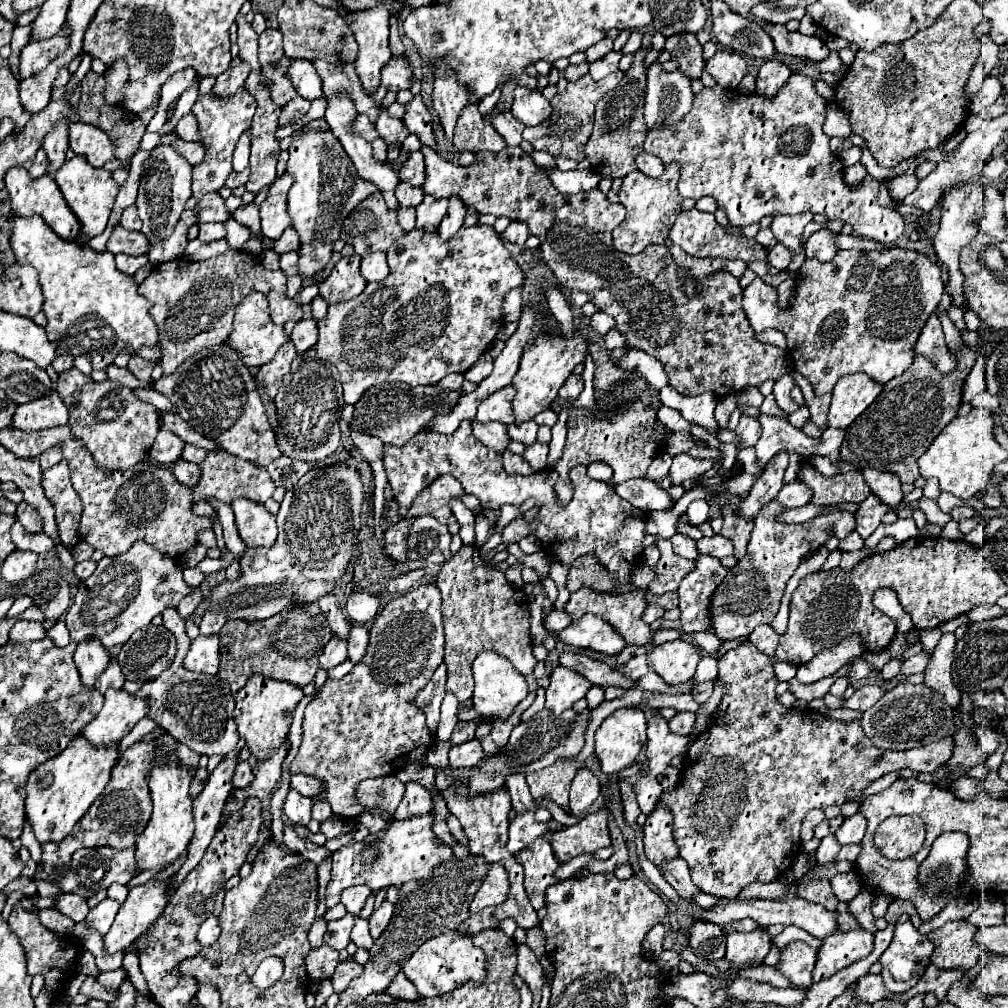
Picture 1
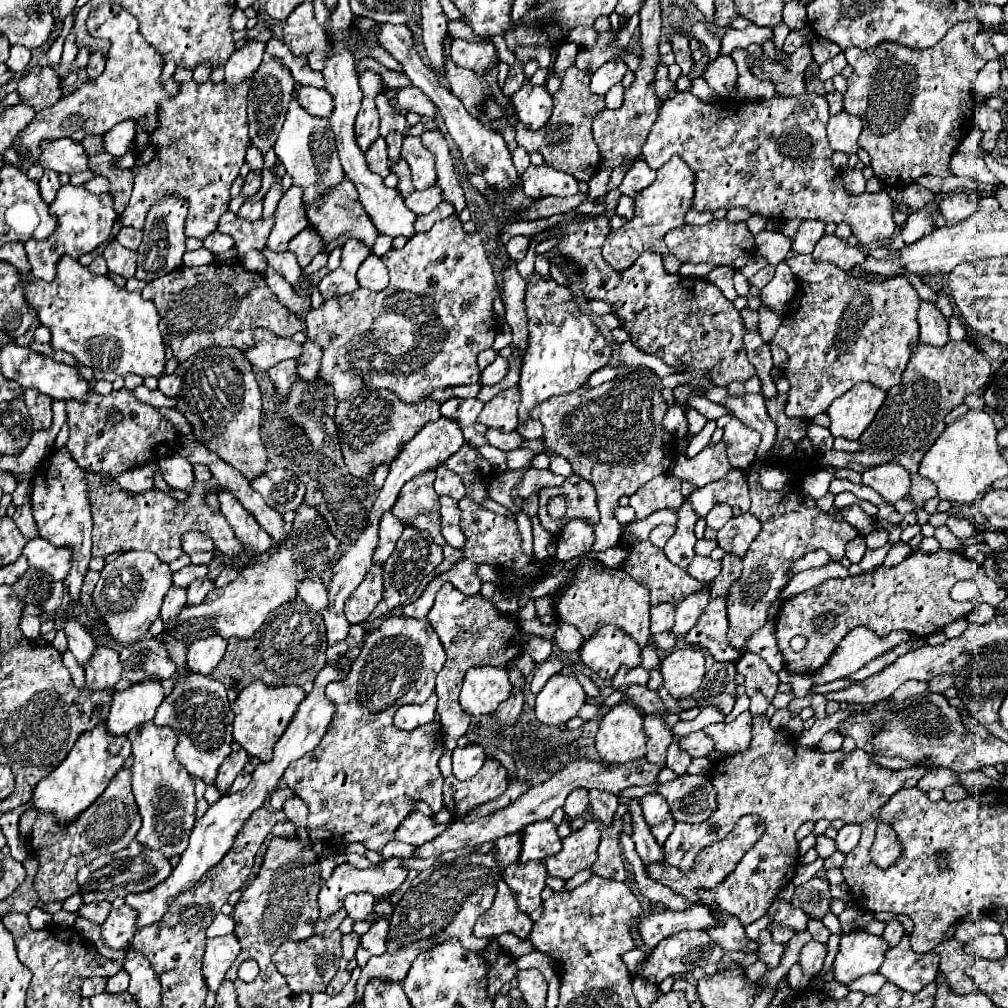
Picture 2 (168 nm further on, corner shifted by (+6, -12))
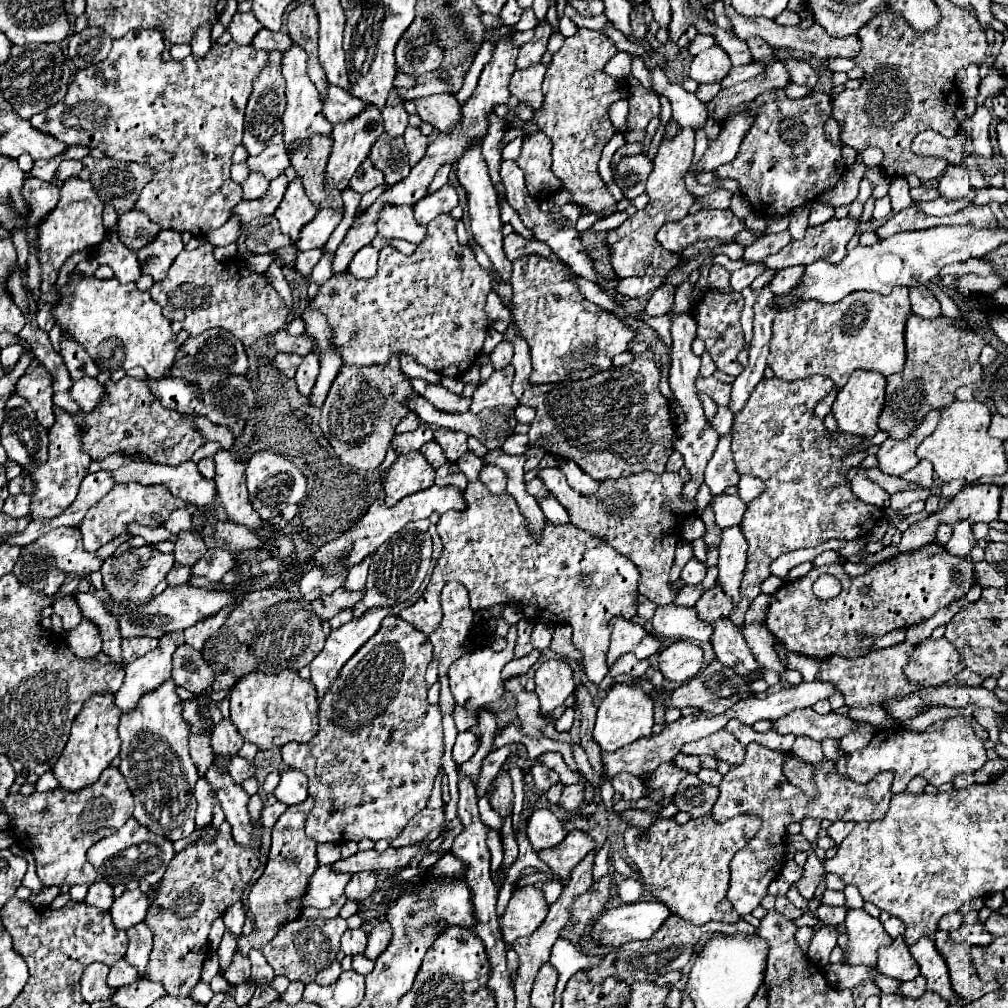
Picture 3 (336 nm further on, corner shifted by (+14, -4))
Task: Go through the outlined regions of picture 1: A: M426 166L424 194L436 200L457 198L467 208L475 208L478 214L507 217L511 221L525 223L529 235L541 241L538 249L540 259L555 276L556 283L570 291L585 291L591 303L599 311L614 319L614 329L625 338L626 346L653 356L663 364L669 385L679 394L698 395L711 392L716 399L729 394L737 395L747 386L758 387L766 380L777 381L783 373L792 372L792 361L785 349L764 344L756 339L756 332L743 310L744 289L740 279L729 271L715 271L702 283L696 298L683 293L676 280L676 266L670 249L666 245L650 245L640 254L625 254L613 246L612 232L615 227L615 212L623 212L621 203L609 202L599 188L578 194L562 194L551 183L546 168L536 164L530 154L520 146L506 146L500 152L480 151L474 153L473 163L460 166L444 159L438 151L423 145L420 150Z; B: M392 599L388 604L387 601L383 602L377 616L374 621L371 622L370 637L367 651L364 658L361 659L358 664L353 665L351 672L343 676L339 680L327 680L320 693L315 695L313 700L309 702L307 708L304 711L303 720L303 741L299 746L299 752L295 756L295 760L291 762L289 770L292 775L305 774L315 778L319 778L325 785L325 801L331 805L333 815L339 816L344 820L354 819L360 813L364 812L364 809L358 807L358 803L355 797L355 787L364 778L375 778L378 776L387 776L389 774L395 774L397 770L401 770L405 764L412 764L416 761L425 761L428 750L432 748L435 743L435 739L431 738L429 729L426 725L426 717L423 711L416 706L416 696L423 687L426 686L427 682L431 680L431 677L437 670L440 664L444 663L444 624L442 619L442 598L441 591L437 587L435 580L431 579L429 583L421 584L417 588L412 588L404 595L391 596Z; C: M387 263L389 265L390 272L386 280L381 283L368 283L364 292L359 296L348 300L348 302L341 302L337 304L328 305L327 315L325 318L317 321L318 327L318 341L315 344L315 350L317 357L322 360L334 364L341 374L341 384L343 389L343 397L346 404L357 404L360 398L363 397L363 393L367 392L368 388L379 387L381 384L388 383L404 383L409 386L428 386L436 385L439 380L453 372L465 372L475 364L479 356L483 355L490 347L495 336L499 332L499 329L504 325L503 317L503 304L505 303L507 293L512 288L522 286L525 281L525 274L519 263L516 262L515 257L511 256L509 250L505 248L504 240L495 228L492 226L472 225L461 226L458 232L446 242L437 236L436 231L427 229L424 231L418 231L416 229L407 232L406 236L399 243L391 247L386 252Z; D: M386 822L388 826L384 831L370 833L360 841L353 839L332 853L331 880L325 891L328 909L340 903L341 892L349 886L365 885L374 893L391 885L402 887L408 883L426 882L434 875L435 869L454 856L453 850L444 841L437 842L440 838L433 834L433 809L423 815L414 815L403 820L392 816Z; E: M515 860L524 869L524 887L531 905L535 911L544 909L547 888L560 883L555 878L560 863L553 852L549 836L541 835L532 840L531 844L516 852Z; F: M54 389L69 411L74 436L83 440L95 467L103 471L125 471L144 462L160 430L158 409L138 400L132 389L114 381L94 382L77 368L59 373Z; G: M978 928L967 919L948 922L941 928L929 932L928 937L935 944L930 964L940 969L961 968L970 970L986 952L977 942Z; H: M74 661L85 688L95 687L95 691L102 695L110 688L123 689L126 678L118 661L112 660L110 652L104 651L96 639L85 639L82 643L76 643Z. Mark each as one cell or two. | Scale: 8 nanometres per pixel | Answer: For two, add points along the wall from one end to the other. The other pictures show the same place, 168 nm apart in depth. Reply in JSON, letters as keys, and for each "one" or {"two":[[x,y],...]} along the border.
{"A":"one","B":"one","C":"one","D":"one","E":"one","F":"one","G":"one","H":{"two":[[111,659],[94,682],[94,686]]}}

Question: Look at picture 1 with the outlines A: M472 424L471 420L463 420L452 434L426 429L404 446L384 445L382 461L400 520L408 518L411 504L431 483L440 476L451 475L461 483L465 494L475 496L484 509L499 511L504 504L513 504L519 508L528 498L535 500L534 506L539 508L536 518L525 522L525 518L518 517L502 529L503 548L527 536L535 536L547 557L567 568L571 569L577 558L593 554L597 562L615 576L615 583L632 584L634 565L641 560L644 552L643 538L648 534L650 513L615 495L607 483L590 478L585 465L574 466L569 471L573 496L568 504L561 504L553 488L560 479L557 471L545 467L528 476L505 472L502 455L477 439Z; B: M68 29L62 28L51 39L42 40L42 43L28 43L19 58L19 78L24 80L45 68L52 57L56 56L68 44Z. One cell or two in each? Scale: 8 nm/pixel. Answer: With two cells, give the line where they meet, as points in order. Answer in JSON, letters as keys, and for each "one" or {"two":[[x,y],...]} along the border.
{"A":"one","B":"one"}

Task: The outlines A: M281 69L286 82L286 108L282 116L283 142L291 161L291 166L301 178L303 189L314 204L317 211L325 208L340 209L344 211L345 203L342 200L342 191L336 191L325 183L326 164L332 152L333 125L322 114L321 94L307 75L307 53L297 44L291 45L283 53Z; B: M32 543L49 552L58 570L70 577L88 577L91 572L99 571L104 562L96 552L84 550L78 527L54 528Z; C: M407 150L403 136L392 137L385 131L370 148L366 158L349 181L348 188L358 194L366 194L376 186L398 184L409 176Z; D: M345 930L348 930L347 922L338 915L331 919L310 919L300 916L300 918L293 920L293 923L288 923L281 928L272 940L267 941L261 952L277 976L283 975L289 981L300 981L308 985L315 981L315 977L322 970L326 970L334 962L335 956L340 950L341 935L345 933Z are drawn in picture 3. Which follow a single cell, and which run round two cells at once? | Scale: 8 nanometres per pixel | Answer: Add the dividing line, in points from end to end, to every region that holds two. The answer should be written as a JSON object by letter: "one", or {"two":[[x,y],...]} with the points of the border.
{"A":{"two":[[331,137],[316,135],[308,144],[297,142],[291,148],[289,154]]},"B":"one","C":{"two":[[369,156],[372,163],[383,176],[385,183]]},"D":"one"}

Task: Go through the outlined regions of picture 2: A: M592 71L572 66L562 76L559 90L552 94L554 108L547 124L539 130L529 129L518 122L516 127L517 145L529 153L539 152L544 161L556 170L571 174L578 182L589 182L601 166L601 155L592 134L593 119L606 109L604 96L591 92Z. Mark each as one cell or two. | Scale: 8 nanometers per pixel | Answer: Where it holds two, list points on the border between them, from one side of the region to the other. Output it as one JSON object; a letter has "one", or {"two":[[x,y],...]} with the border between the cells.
{"A":"one"}

